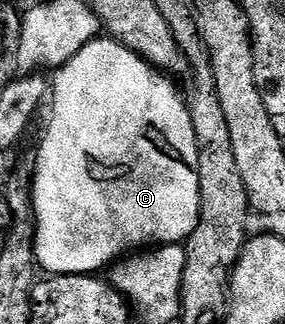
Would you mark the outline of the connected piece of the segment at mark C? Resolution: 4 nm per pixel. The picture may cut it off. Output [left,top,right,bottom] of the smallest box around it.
[32,38,200,276]

